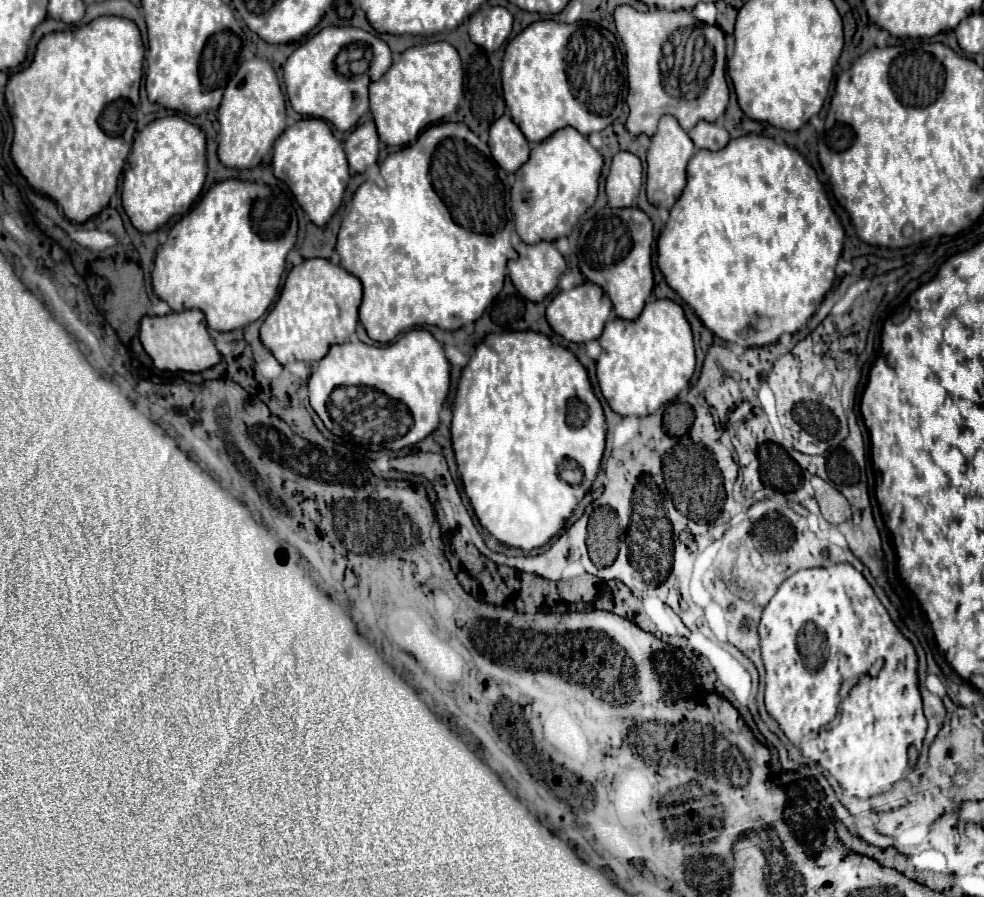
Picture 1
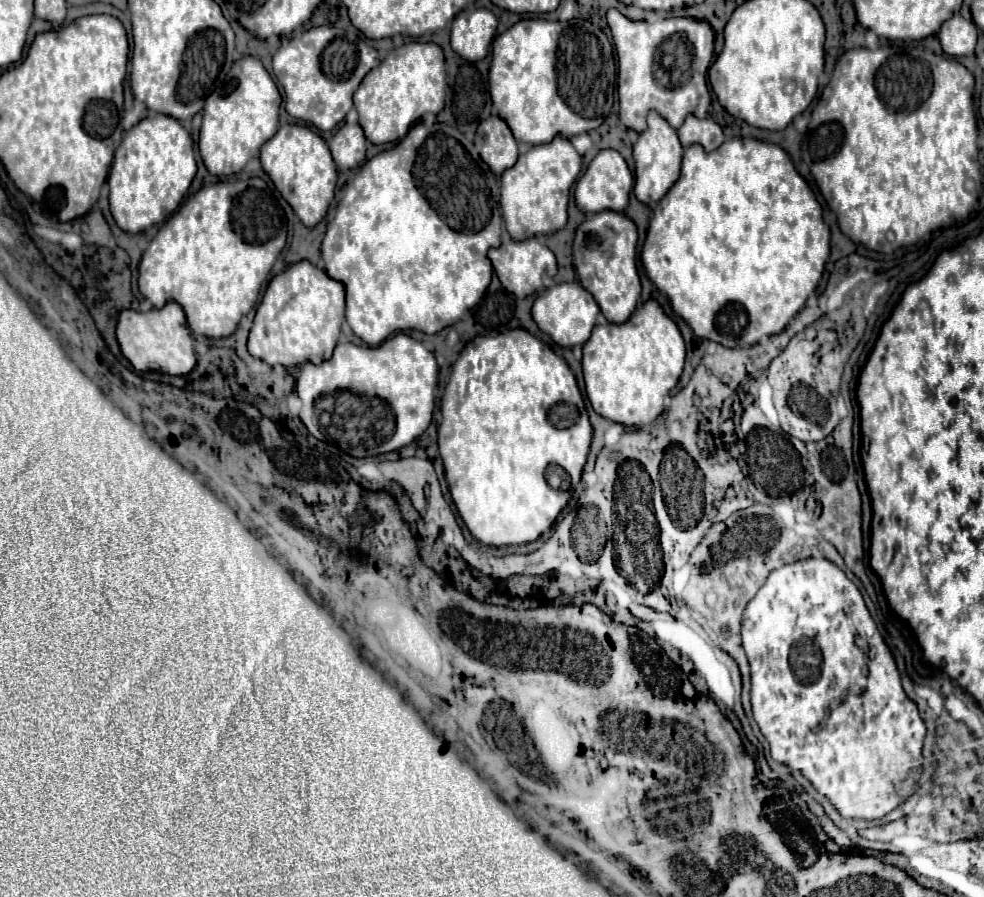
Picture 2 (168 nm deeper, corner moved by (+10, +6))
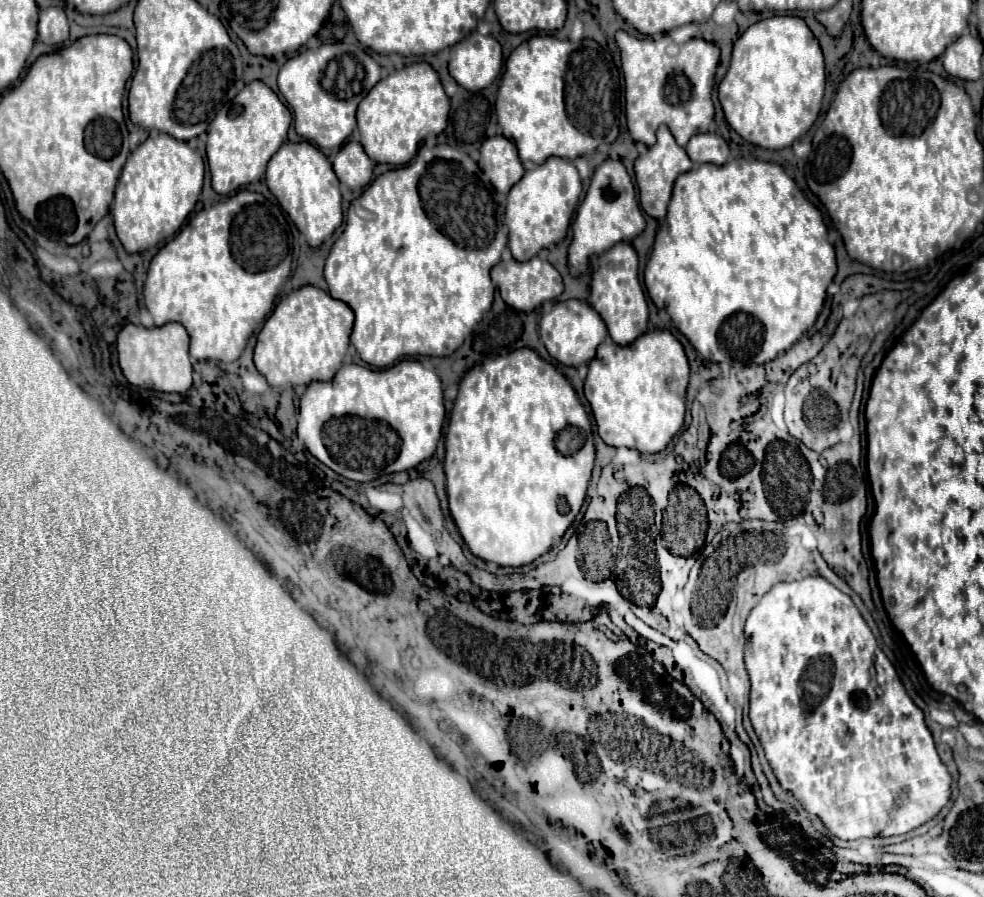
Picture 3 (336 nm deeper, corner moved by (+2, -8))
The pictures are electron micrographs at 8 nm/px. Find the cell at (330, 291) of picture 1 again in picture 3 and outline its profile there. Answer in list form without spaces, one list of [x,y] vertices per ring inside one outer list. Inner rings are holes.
[[[303,286],[281,300],[267,318],[257,336],[255,366],[273,388],[329,382],[343,362],[351,328],[353,310],[345,302],[331,298],[321,288]]]

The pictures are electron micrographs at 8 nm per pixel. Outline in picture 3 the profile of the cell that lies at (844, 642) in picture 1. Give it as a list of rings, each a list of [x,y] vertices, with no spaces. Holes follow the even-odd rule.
[[[809,576],[797,582],[787,582],[787,584],[775,584],[763,598],[761,602],[751,610],[747,624],[745,624],[745,668],[751,678],[751,704],[749,704],[749,718],[755,728],[755,734],[759,736],[759,742],[765,750],[765,758],[769,760],[769,766],[773,768],[779,784],[789,790],[801,806],[821,818],[825,828],[841,838],[841,840],[857,840],[857,838],[875,838],[875,836],[893,836],[893,834],[907,834],[919,824],[929,822],[951,798],[951,774],[947,766],[941,762],[933,736],[925,726],[923,712],[913,704],[913,700],[907,696],[893,664],[887,660],[887,656],[881,652],[877,646],[869,626],[861,618],[859,610],[855,608],[853,600],[837,590],[831,582],[827,582],[821,576]],[[871,728],[875,732],[875,750],[869,754],[869,742],[871,742]]]

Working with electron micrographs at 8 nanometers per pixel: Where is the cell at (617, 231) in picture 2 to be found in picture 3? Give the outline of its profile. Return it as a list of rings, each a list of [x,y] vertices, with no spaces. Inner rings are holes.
[[[617,244],[607,254],[599,256],[593,282],[591,282],[591,306],[605,320],[609,336],[615,344],[631,344],[637,336],[647,332],[649,310],[645,302],[643,288],[639,284],[639,262],[637,252],[631,244]]]

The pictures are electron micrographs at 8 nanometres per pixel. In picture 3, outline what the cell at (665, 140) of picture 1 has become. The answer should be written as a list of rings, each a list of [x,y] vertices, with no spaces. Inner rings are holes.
[[[661,126],[657,130],[657,142],[655,146],[649,148],[647,154],[639,156],[635,160],[635,178],[639,184],[639,200],[643,210],[655,218],[655,220],[663,220],[667,214],[667,204],[671,200],[671,190],[673,190],[673,182],[679,176],[679,172],[689,172],[689,168],[693,168],[693,162],[689,160],[687,152],[675,142],[673,134],[669,132],[667,126]]]

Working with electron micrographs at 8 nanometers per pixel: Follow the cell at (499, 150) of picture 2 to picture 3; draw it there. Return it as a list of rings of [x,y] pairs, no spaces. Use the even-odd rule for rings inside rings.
[[[505,136],[485,140],[479,152],[479,168],[496,192],[507,194],[509,188],[513,188],[513,184],[517,184],[525,174],[513,142],[509,142]]]

